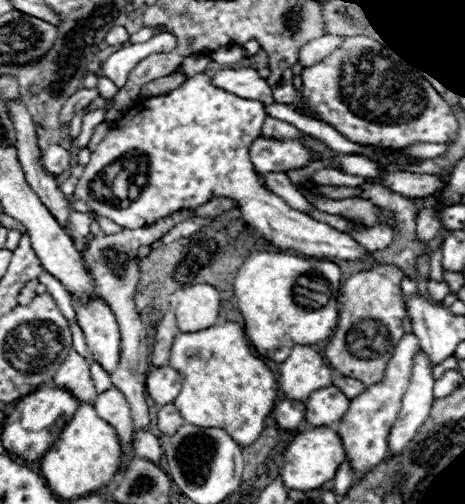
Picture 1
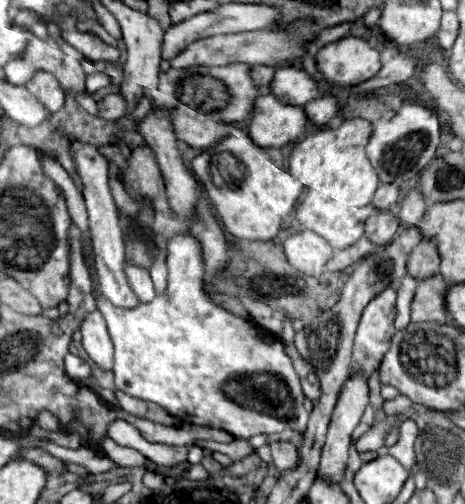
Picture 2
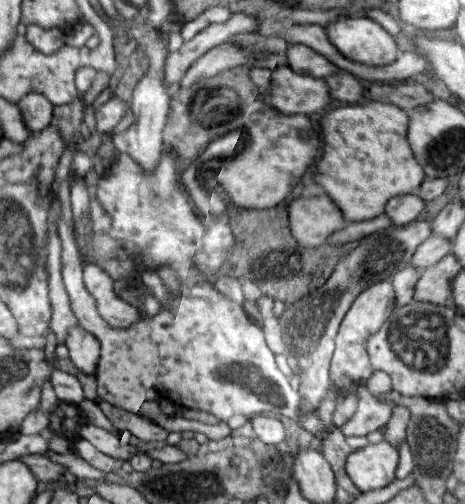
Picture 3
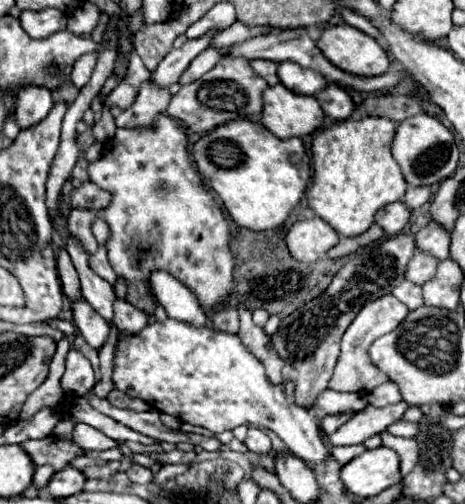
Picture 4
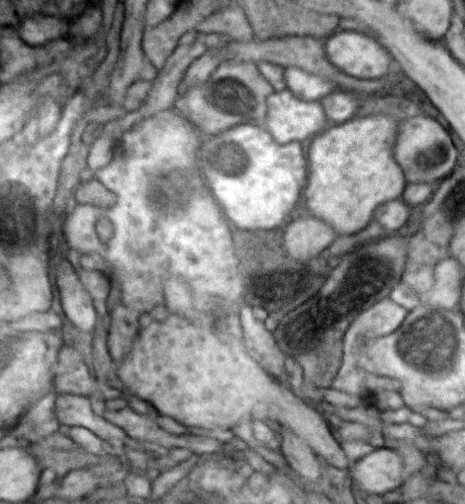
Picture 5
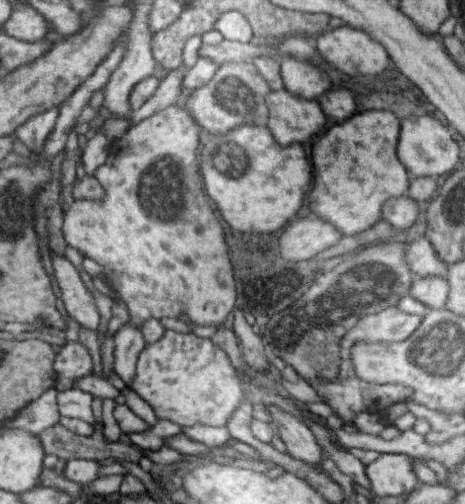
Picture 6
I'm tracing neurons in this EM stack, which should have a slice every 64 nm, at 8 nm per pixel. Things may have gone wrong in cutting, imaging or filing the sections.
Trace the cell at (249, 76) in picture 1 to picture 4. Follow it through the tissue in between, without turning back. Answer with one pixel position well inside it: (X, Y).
(91, 324)

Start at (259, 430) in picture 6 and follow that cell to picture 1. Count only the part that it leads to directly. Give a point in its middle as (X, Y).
(56, 160)

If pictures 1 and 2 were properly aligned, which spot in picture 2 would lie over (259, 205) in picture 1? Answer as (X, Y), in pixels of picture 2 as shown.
(186, 262)

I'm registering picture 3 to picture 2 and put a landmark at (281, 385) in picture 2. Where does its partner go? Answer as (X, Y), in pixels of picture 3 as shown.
(264, 369)

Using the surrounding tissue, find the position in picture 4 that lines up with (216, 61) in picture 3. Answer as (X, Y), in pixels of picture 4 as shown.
(219, 53)

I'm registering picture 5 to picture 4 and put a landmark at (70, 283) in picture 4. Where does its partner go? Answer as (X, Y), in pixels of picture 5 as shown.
(64, 277)

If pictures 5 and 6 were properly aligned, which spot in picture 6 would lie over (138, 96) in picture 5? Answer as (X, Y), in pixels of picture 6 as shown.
(141, 94)

